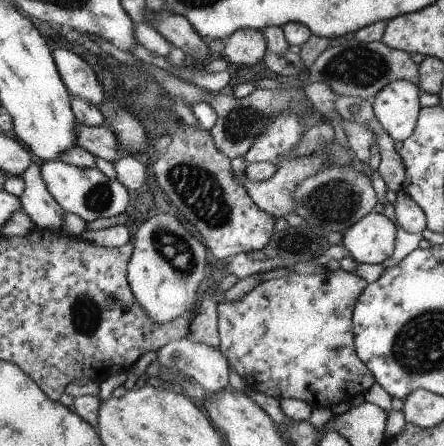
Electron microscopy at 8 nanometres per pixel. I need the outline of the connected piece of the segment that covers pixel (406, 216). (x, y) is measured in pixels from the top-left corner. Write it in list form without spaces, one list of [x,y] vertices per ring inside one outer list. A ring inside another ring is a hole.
[[[404,190],[397,192],[396,203],[390,209],[390,214],[398,227],[412,234],[421,234],[427,228],[423,210]]]

